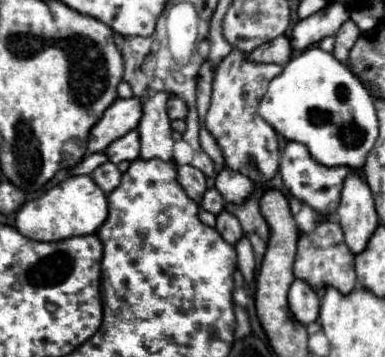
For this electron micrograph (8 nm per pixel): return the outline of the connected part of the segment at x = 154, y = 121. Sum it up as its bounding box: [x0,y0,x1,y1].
[136,93,172,161]

